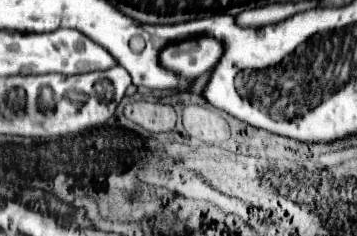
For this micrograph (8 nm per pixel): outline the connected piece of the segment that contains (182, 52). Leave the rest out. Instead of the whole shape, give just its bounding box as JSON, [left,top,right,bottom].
[160,37,224,79]

